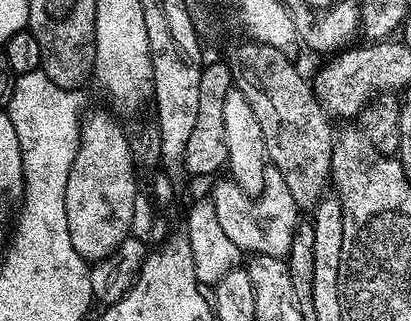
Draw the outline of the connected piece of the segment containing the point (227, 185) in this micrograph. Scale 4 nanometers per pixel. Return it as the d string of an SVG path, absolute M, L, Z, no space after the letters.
M268 164L263 175L262 191L253 196L229 177L217 182L211 202L219 220L219 227L227 234L227 239L235 243L246 254L263 254L284 258L290 251L292 235L299 222L299 208L279 174L277 168Z

